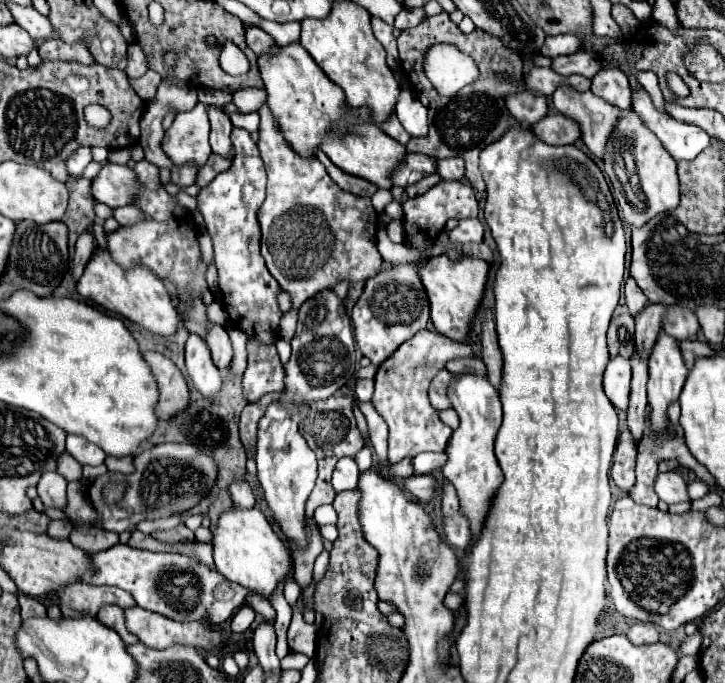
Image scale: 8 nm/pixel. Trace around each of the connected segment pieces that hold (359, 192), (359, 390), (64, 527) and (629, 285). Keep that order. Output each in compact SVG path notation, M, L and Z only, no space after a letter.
M322 150L316 152L316 158L324 164L324 168L330 172L330 178L332 178L338 186L354 192L356 196L372 196L372 194L376 192L376 186L370 184L368 180L358 178L358 176L352 176L352 174L346 174L346 172L342 172L338 166L334 166L334 164L330 162L330 158L328 158Z
M366 378L358 380L354 392L356 392L356 398L358 398L360 402L372 400L372 394L374 394L374 380L366 380Z
M52 520L50 528L48 528L48 536L56 538L56 540L66 540L70 536L72 524L70 522L62 522L62 520Z
M634 278L626 280L626 284L624 284L624 296L626 296L626 306L628 306L630 314L638 314L648 304L644 292L638 288L638 284L636 284Z

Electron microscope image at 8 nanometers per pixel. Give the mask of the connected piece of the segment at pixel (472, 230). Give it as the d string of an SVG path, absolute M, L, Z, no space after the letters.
M468 218L468 220L460 220L458 228L454 228L450 232L452 242L456 244L466 244L466 242L482 242L484 238L484 228L480 224L478 218Z

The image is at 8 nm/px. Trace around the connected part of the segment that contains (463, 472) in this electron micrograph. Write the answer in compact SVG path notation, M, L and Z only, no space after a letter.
M460 374L448 388L448 396L452 400L454 410L460 416L460 428L452 434L450 444L445 452L448 454L448 462L442 466L442 474L454 484L460 500L460 510L470 522L472 542L466 546L466 552L472 550L474 540L482 532L482 524L486 520L486 514L490 510L492 498L498 492L504 474L498 466L498 460L494 456L494 440L502 424L502 404L500 396L494 390L494 386L488 382L486 376L476 374Z

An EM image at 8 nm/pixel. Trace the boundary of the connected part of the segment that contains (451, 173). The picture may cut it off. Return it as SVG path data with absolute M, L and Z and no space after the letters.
M444 158L438 160L438 174L442 180L464 180L464 160L462 158Z

